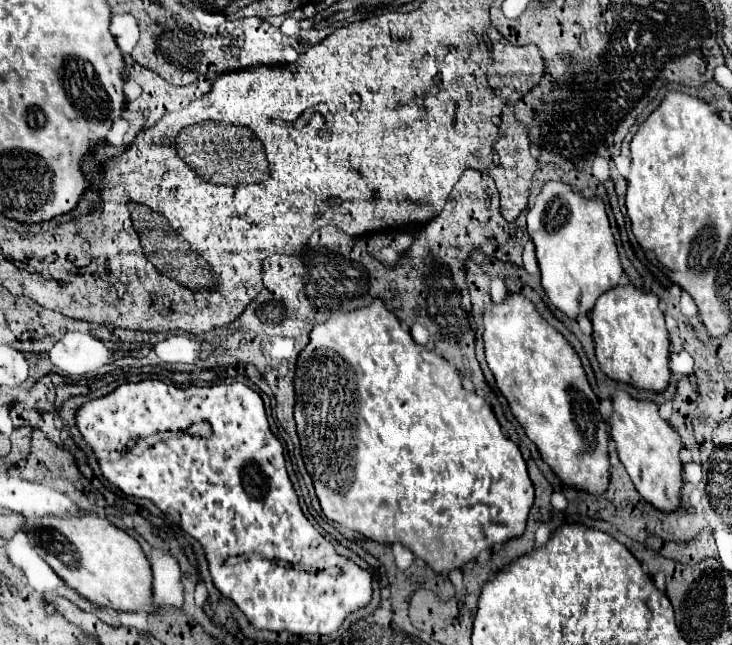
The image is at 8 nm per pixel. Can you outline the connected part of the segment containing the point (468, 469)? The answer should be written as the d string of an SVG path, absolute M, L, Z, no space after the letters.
M380 299L348 315L342 313L332 315L324 325L316 325L312 329L310 343L298 357L294 387L296 387L294 417L298 425L304 465L312 477L320 507L330 521L354 529L362 533L366 539L372 539L376 543L388 543L388 545L402 543L414 553L414 557L422 559L438 575L448 575L456 569L462 569L466 563L476 561L484 549L492 549L496 543L504 543L524 533L528 511L534 503L534 487L528 477L526 463L522 459L518 445L504 437L504 433L500 431L500 423L496 421L490 405L480 395L470 393L462 387L458 371L446 359L438 357L434 351L416 345L410 333L400 325L400 321L386 309L386 305Z

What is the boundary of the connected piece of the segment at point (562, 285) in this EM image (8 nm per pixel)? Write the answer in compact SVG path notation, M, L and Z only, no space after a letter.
M550 181L528 211L528 235L536 247L546 297L568 319L588 315L600 293L620 283L624 271L600 199L584 199L570 185Z

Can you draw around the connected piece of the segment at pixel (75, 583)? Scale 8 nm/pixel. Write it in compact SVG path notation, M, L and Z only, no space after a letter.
M92 513L80 517L28 519L26 531L40 557L56 571L60 579L66 581L68 587L78 591L88 601L114 611L130 613L152 613L156 609L152 597L152 571L144 551L136 539L106 519Z

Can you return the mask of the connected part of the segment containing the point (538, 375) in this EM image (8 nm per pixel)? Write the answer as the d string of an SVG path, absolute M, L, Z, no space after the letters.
M508 295L502 305L490 305L484 313L484 347L490 371L496 377L500 393L508 399L510 411L524 427L524 433L540 451L540 457L552 467L556 477L568 485L586 493L602 495L610 483L608 443L610 429L602 423L598 413L598 397L594 395L582 363L570 343L552 325L548 325L536 307L522 295Z

